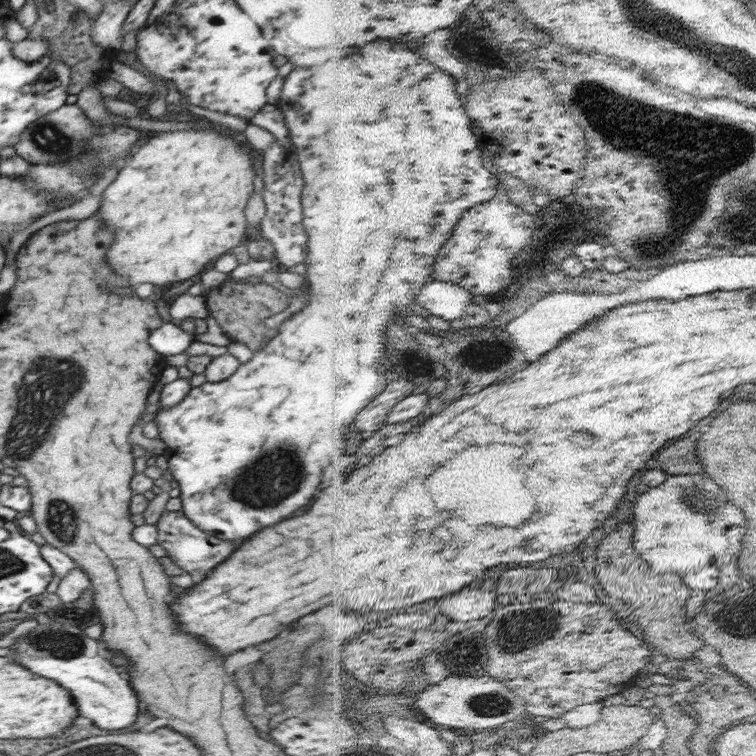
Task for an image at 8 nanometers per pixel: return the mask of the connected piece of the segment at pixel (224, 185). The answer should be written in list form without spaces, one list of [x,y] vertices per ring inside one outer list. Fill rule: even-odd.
[[[214,129],[200,130],[174,130],[174,132],[165,132],[152,138],[148,144],[144,144],[132,158],[130,164],[124,166],[118,174],[118,180],[114,180],[106,190],[104,190],[104,198],[102,198],[102,206],[98,210],[98,220],[104,220],[106,226],[116,230],[116,238],[114,244],[110,245],[110,249],[106,251],[106,257],[110,268],[120,274],[122,278],[126,278],[128,284],[154,284],[157,289],[163,289],[164,286],[172,284],[173,282],[181,282],[192,276],[197,277],[204,270],[206,264],[210,264],[212,260],[231,252],[241,244],[245,244],[250,225],[245,218],[244,209],[248,205],[248,199],[252,197],[252,190],[254,190],[255,168],[249,149],[246,145],[240,145],[234,139],[223,136],[221,131],[214,131]]]

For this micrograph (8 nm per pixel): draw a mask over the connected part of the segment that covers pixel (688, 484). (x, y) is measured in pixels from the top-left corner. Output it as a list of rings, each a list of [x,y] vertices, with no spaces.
[[[708,472],[697,474],[669,475],[669,479],[662,486],[649,487],[644,494],[640,494],[640,502],[636,506],[636,546],[638,550],[674,550],[678,554],[700,554],[694,550],[710,550],[710,562],[714,562],[714,550],[718,550],[718,562],[716,564],[732,564],[740,558],[742,542],[750,530],[748,516],[744,510],[740,510],[734,502],[728,500],[726,492],[718,486],[715,478]]]

